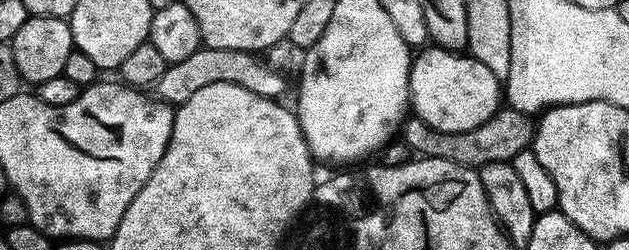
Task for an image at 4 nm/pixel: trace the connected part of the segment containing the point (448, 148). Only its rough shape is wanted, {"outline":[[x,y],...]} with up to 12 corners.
{"outline":[[501,107],[482,126],[443,132],[412,114],[402,141],[420,158],[479,170],[529,151],[529,113]]}

